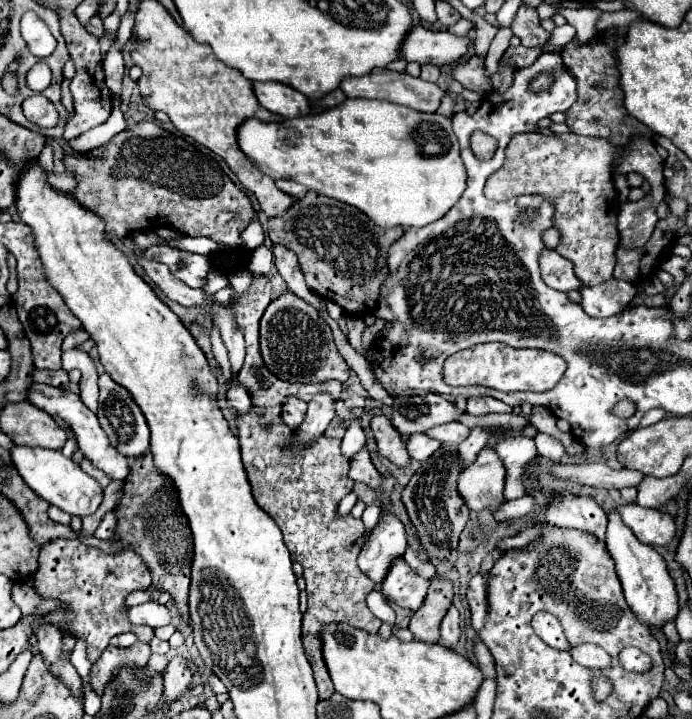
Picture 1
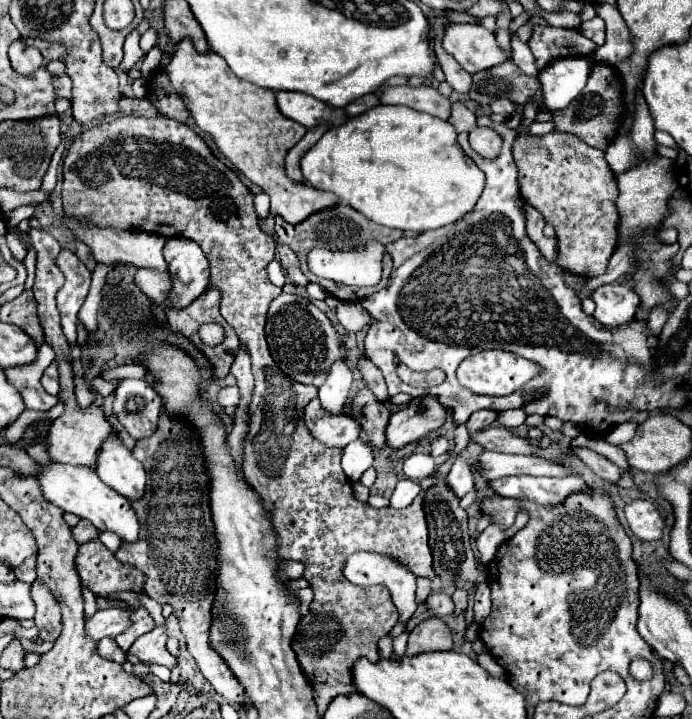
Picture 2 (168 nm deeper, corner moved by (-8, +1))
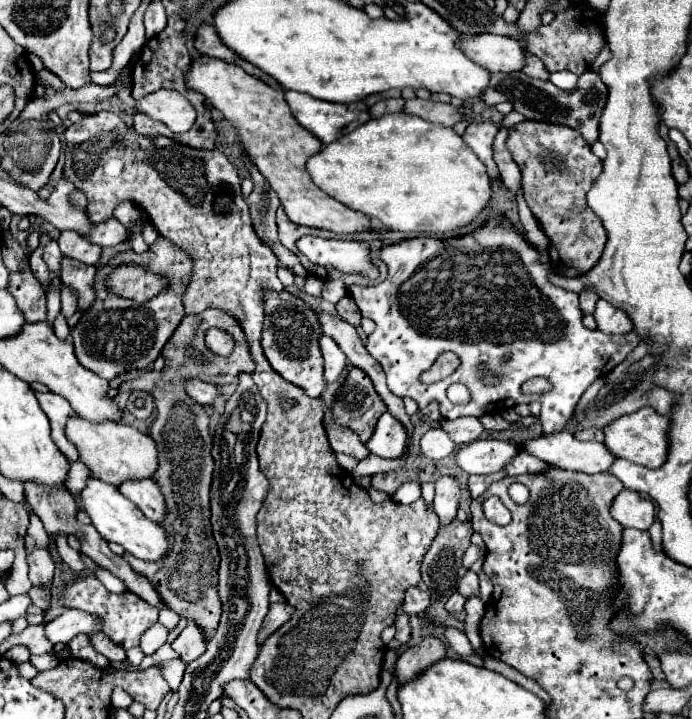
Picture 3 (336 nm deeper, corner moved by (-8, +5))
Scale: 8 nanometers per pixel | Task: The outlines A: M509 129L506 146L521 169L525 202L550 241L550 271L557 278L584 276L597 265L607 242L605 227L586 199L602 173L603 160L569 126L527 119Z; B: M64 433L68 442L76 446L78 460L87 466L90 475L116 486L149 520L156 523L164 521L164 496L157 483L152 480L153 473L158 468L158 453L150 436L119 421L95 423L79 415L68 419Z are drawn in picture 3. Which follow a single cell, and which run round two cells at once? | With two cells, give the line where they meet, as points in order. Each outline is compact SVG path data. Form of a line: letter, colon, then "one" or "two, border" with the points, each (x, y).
A: one
B: two, border (151, 479), (148, 477), (130, 478), (116, 486)

